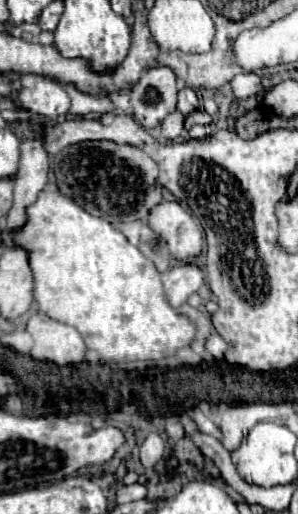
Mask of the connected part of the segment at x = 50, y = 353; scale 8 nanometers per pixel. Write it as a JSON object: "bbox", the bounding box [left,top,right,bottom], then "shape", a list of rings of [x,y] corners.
{"bbox":[26,313,84,365],"shape":[[[36,313],[30,317],[26,331],[34,339],[34,347],[30,351],[34,359],[52,361],[56,365],[84,361],[84,339],[74,327],[54,321],[44,313]]]}

